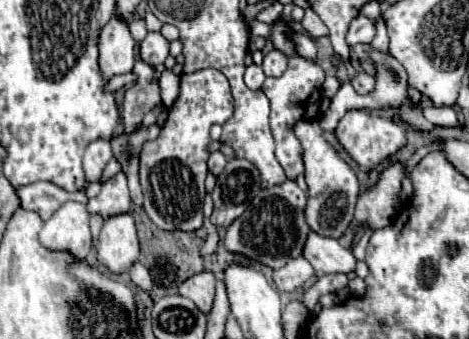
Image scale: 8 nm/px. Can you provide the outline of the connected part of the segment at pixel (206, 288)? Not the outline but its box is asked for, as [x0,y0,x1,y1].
[179,272,215,314]

